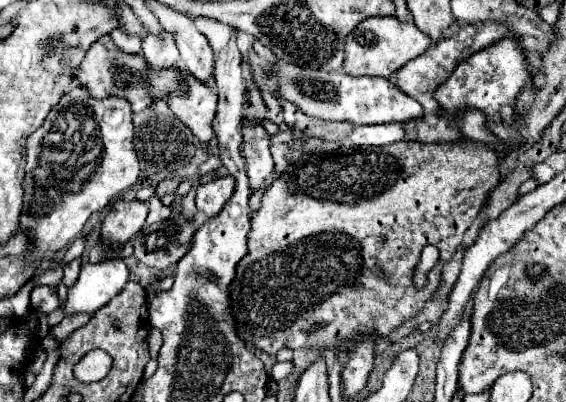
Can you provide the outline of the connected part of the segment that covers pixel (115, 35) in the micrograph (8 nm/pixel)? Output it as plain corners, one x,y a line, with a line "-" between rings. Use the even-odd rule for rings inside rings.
122,29
112,31
112,33
110,33
110,39
112,39
112,43
114,43
120,51
124,51
124,53
140,53
140,47
142,47
140,39
138,39
138,37
132,39
132,37
126,35

